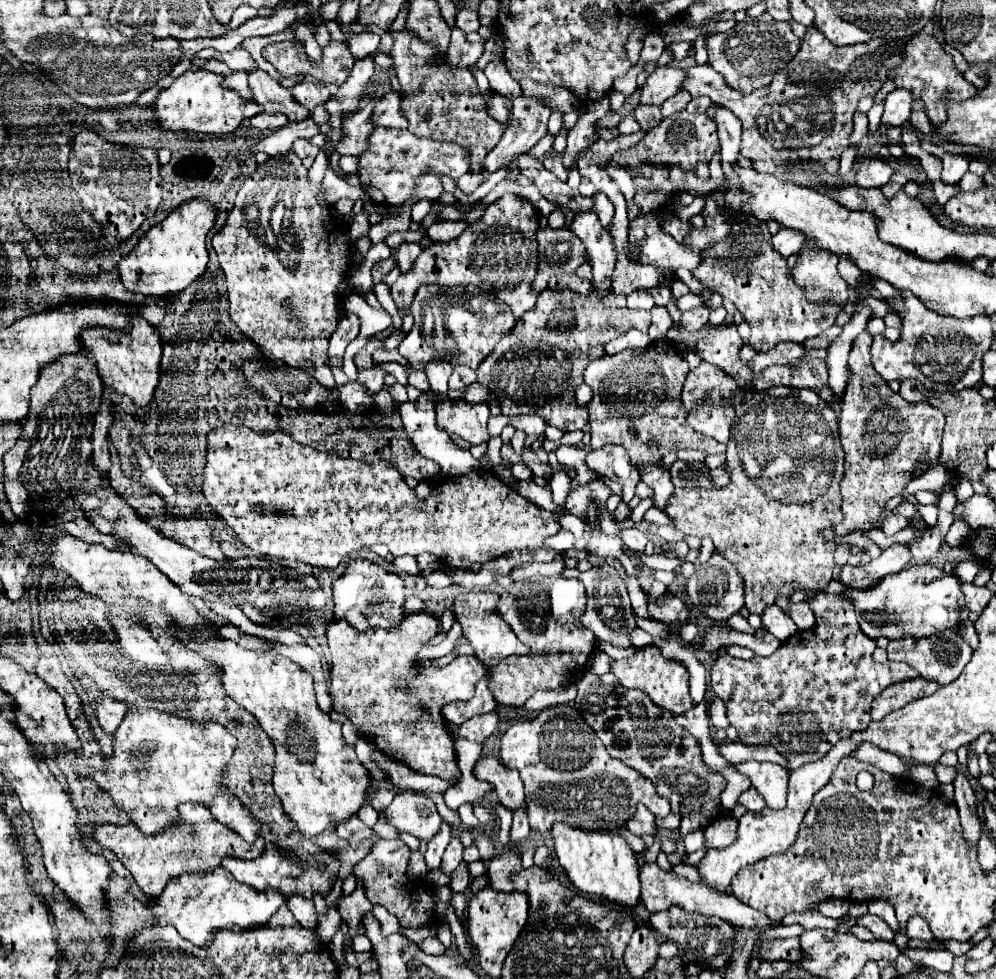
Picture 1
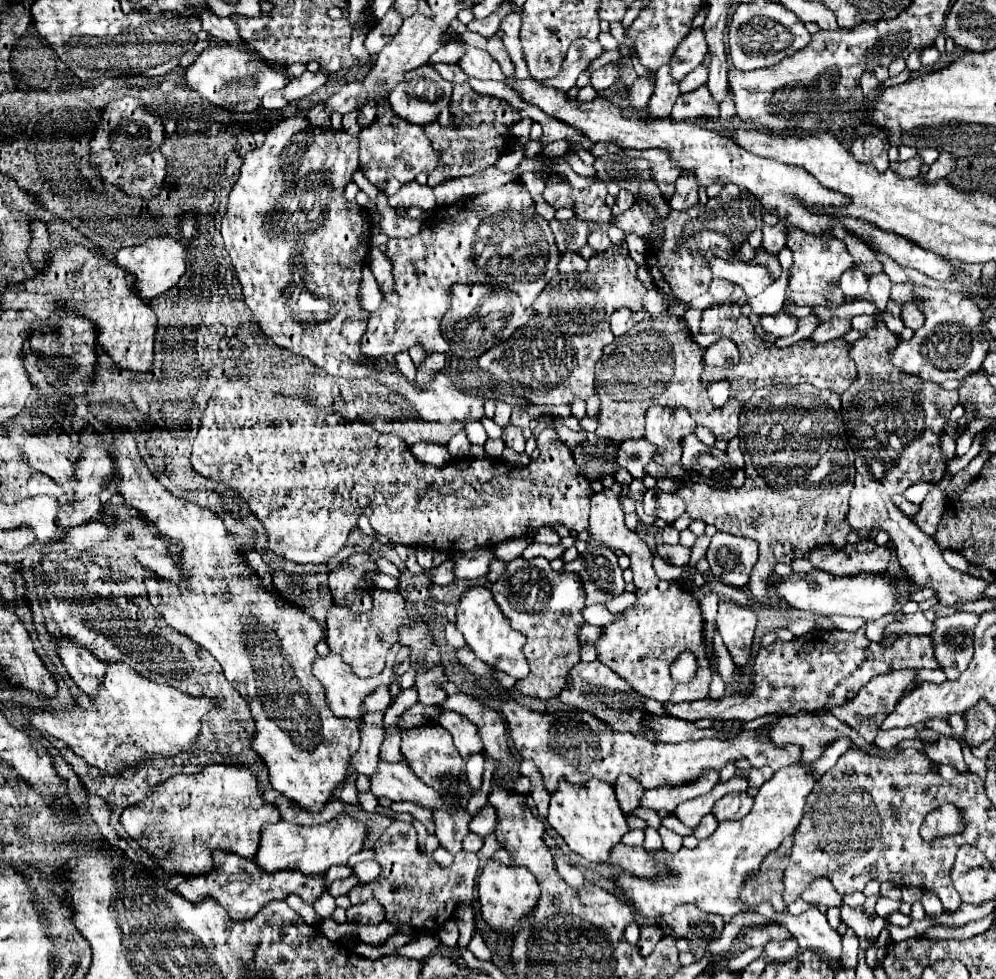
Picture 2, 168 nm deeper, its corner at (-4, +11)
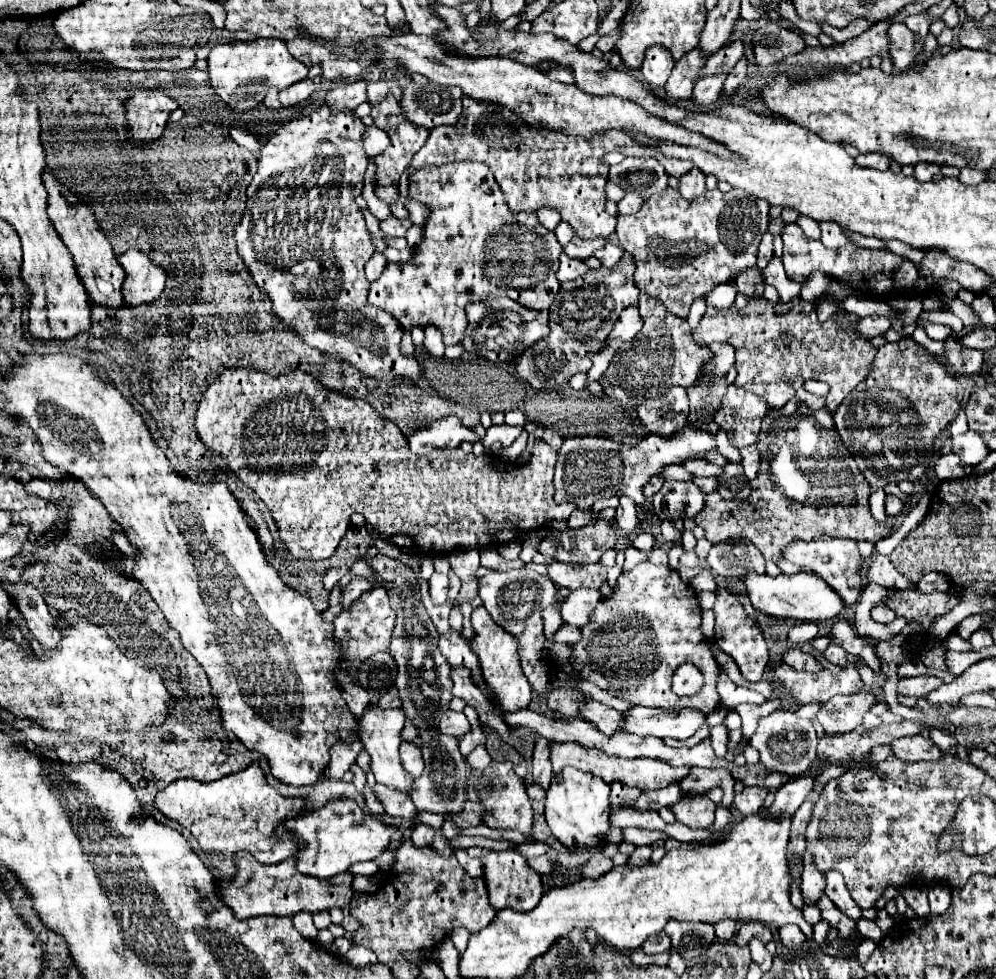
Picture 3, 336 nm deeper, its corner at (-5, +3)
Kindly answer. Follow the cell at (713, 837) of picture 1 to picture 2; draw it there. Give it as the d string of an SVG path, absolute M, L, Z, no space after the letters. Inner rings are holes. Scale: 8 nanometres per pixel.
M728 793L722 799L718 799L712 807L712 815L718 823L722 821L734 821L742 819L752 809L752 797L748 793Z

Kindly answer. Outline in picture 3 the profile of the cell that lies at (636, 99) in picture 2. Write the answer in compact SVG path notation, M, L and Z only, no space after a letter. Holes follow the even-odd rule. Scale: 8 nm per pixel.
M653 45L645 53L645 59L641 65L641 75L643 75L645 83L649 85L649 89L659 89L667 83L673 67L675 67L673 55L669 55L669 51L663 49L663 45L661 47Z

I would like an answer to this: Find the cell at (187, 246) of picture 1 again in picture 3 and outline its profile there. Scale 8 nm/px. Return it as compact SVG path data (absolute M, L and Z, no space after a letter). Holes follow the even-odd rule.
M129 249L127 253L119 255L117 261L125 269L125 285L121 287L123 301L129 307L153 303L161 297L167 281L167 273L153 265L143 251Z

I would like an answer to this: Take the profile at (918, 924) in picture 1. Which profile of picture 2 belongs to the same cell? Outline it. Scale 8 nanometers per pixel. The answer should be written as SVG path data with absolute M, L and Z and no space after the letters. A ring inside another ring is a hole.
M924 891L924 897L922 897L922 905L924 905L924 911L928 917L938 917L942 915L942 903L936 895L932 895L930 891Z

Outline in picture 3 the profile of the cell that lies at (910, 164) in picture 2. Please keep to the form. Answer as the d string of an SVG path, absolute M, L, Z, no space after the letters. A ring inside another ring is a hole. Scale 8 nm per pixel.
M917 163L915 165L915 177L921 181L929 181L939 171L941 171L941 165L935 165L935 163Z

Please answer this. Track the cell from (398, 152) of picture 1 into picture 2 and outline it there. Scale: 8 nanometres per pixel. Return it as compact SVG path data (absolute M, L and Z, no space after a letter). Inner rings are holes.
M380 101L378 105L376 121L360 131L358 141L360 141L360 171L372 185L376 185L388 197L396 195L404 185L412 183L418 173L434 171L440 159L440 151L432 147L424 127L400 119L384 101Z

